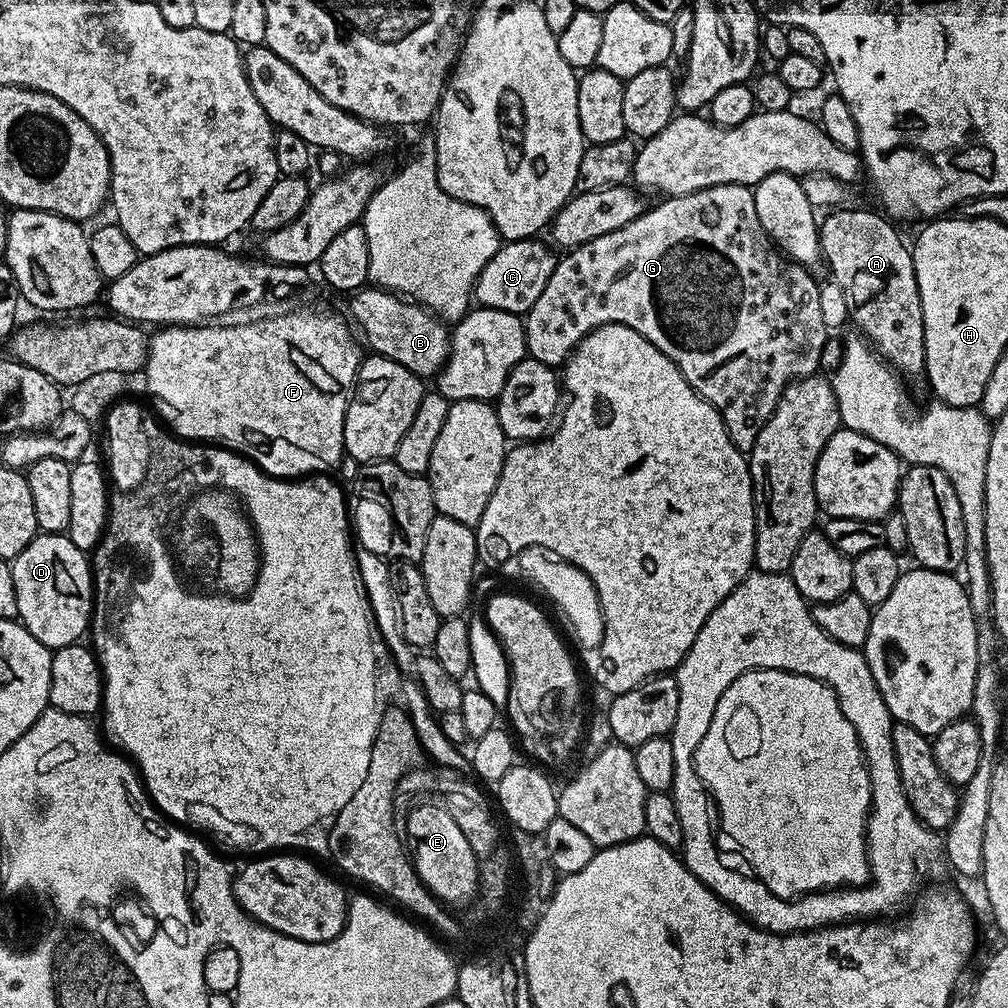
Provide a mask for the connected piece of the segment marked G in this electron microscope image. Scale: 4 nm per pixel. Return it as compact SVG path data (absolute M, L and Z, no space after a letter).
M723 184L659 202L634 218L630 226L602 234L602 238L594 238L594 242L586 242L557 259L546 290L523 317L527 355L559 369L596 328L603 324L630 326L658 346L676 363L692 389L713 404L736 449L751 453L784 388L804 376L817 375L816 367L828 344L820 288L813 273L777 251L762 230L749 185Z

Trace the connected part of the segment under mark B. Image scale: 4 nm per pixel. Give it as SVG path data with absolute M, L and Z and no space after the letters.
M365 286L351 293L349 300L352 301L348 304L347 315L358 329L363 343L367 347L369 344L375 355L390 358L421 378L435 377L443 368L448 360L450 343L450 328L445 321L425 307L375 286Z

